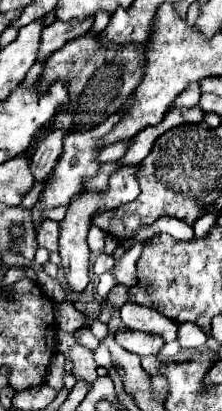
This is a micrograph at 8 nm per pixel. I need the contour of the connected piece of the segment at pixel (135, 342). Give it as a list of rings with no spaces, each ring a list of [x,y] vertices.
[[[121,331],[121,333],[115,333],[115,339],[117,343],[121,343],[121,347],[141,357],[159,355],[161,347],[165,345],[161,335],[145,335],[141,331]]]

